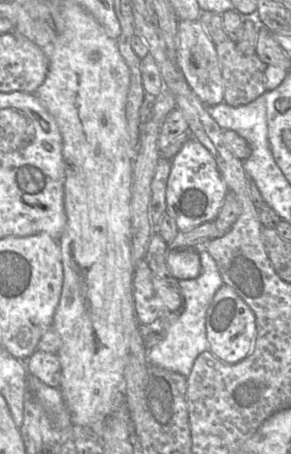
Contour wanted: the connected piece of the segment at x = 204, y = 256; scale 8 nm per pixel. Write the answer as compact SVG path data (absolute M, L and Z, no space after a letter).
M205 248L199 250L201 274L194 279L179 280L179 294L182 306L178 311L167 315L168 318L161 325L165 329L165 338L156 346L148 349L147 359L156 365L184 376L191 372L195 359L204 351L209 351L206 336L206 314L208 307L217 292L225 284L214 258Z

